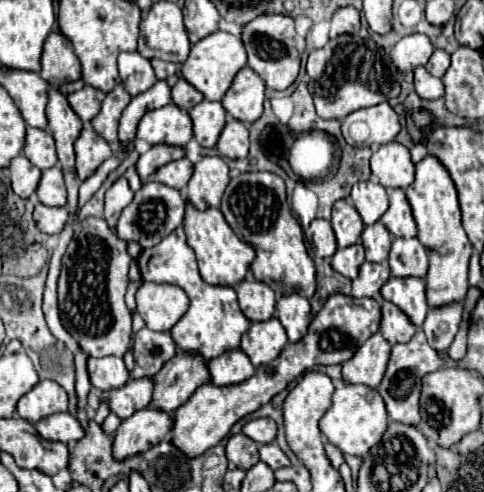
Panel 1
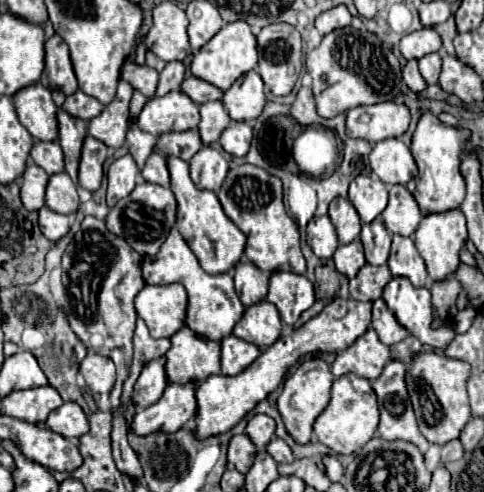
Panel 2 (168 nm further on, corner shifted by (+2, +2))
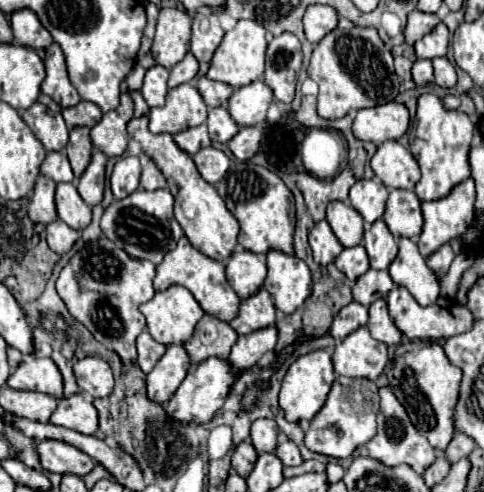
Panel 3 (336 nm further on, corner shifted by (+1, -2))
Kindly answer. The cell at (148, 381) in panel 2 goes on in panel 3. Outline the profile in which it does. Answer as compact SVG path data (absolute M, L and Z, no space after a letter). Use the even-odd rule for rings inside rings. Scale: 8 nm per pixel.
M171 344L155 368L147 374L147 392L151 400L169 402L189 372L189 354L183 344Z

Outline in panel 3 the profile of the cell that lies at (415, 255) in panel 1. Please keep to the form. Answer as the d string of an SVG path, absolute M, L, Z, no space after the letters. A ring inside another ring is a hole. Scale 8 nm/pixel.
M399 238L399 254L391 262L389 274L393 282L405 286L421 306L429 306L439 298L439 278L425 264L417 242L411 238Z

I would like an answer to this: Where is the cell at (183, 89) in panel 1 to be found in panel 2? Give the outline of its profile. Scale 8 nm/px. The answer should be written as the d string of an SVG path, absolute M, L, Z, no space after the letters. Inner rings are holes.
M194 76L184 78L182 92L186 96L190 96L190 100L196 102L196 104L204 104L208 100L222 100L222 92L216 86L208 84L208 82L200 80L200 78L194 78Z

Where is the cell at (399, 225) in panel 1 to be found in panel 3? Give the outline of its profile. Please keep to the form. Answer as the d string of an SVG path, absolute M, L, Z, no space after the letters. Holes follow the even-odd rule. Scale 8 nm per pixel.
M391 190L383 220L395 238L419 238L423 228L421 200L411 190Z

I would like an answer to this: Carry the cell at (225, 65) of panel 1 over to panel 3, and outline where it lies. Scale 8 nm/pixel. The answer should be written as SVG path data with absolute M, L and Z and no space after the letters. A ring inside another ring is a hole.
M239 20L237 26L223 36L223 42L219 44L219 48L211 60L211 68L209 68L207 76L211 80L221 80L225 84L231 84L233 88L241 88L241 86L247 86L247 84L259 80L265 70L265 50L267 50L265 34L267 34L267 30L261 24L257 24L255 20Z

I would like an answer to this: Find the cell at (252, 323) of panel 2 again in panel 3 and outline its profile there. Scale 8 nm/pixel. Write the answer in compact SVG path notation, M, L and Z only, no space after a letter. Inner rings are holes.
M263 286L253 296L241 300L237 316L229 322L229 326L239 336L273 326L273 324L275 324L275 304Z

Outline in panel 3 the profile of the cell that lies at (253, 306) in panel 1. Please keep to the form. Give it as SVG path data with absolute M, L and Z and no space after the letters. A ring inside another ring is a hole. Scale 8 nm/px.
M235 250L225 264L225 272L237 296L247 298L263 286L263 280L267 276L267 264L263 256L251 250L241 250L241 252Z

